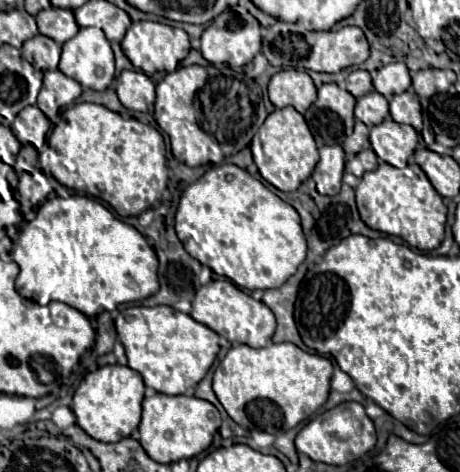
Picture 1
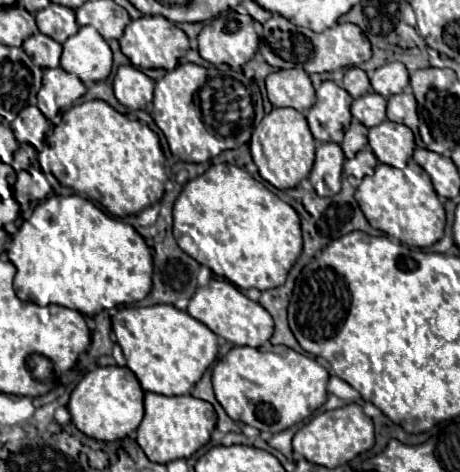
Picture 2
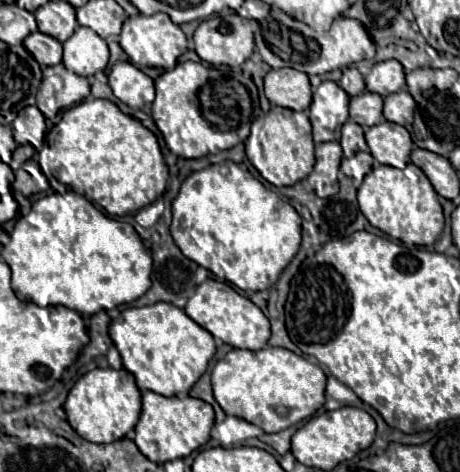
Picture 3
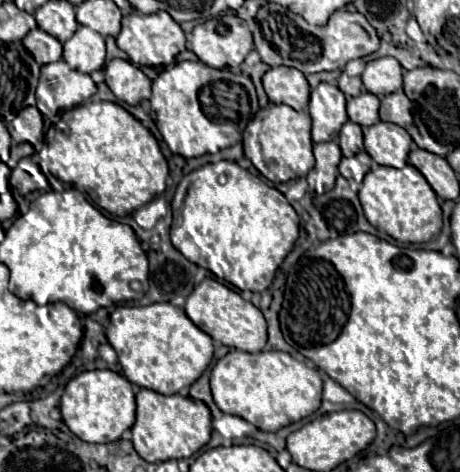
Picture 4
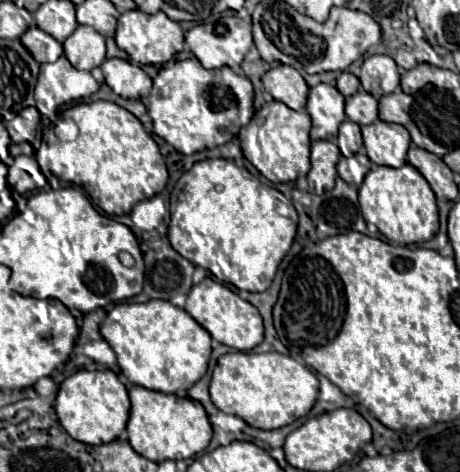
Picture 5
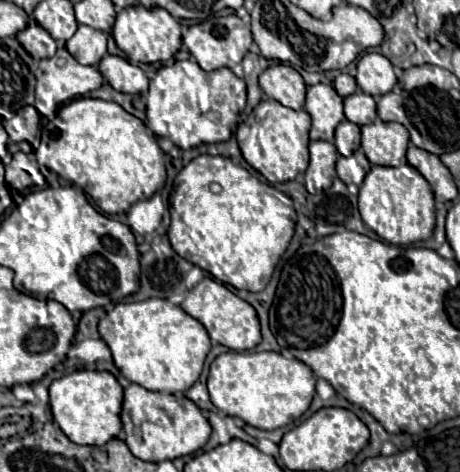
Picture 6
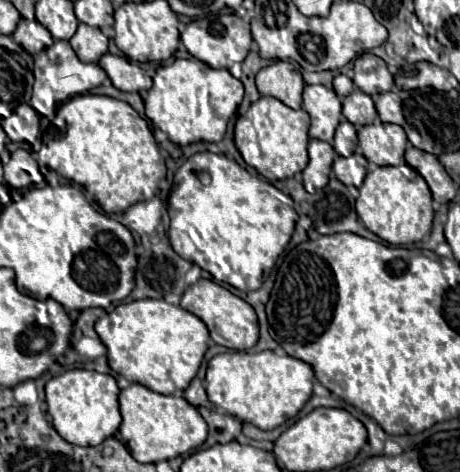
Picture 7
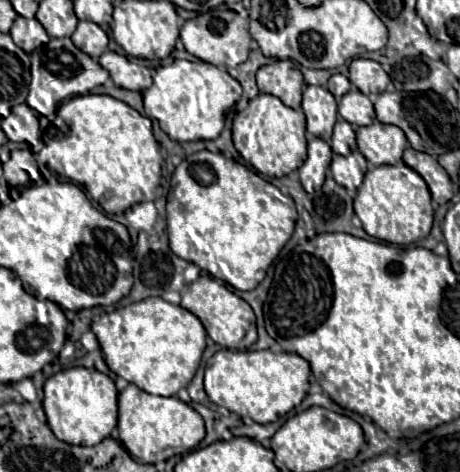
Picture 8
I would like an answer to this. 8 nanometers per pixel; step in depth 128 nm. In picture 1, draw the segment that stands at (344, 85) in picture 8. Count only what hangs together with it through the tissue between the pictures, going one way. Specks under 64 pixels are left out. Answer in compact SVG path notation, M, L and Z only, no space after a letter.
M354 70L354 72L350 72L350 76L346 78L346 90L348 90L354 98L360 98L360 96L372 92L370 74L368 74L366 70Z

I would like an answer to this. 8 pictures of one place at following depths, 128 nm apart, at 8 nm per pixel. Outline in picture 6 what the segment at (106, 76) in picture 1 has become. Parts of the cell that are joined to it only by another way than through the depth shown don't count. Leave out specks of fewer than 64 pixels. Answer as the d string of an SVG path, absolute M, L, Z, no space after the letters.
M80 24L76 34L66 42L66 48L80 64L96 66L106 56L106 34Z

